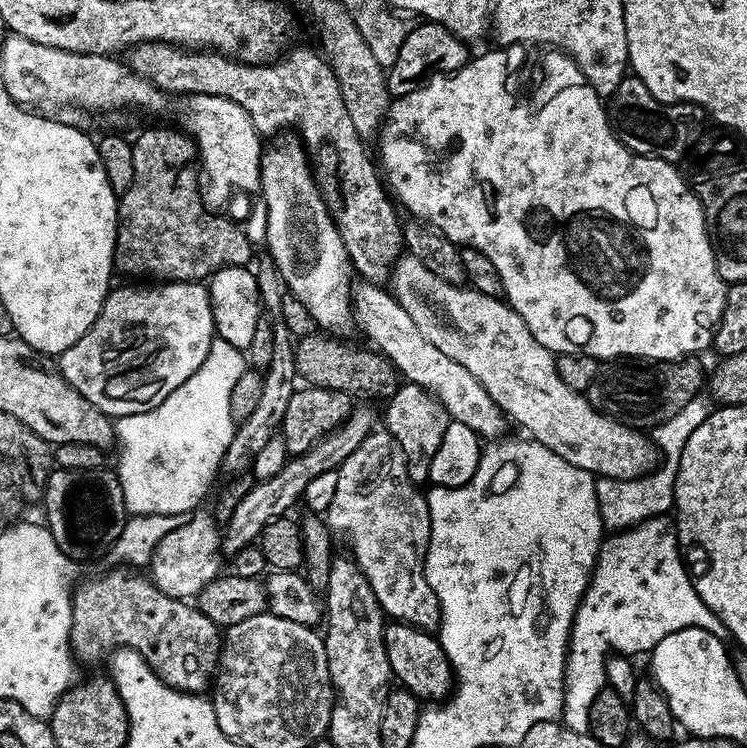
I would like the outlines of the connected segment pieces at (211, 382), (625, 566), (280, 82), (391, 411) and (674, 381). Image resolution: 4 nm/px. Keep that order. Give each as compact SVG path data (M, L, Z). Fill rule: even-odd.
M213 339L206 362L162 406L142 414L130 414L115 421L116 439L120 448L120 465L114 468L122 486L125 509L132 516L160 515L176 516L183 512L194 513L201 507L204 495L212 484L212 479L221 471L223 455L230 446L237 430L237 421L230 414L230 390L234 382L242 378L246 371L246 356L230 342Z
M667 515L656 516L652 520L609 535L603 541L588 589L576 611L572 633L568 635L562 723L575 732L587 732L590 706L606 687L606 666L610 653L623 654L629 658L635 657L635 652L651 653L652 648L658 646L662 638L666 638L666 634L674 634L683 628L705 628L718 637L723 637L726 632L720 617L708 609L706 602L702 602L698 594L680 550L675 523Z
M146 42L127 49L126 63L133 72L146 78L165 94L177 92L181 98L217 96L230 102L238 102L238 106L242 106L242 110L252 116L254 126L261 134L276 132L279 128L297 128L301 136L299 139L306 145L315 187L324 194L324 201L328 203L330 214L338 226L338 234L342 234L342 242L355 273L369 284L387 285L392 269L405 251L402 220L401 217L396 217L397 205L386 191L385 181L373 157L372 160L368 157L368 152L364 149L365 141L358 130L354 130L354 121L350 119L350 110L342 98L338 78L323 55L319 51L311 52L308 48L292 48L288 57L286 56L287 52L283 58L266 64L245 64L243 60L211 50L189 50L175 44Z
M401 383L396 392L387 397L388 409L382 412L382 424L389 434L402 446L402 454L406 454L408 473L417 486L429 483L430 462L434 462L434 453L442 446L442 434L446 434L446 426L450 422L447 410L434 394L430 394L422 386Z
M617 358L601 363L599 372L590 382L586 395L588 400L598 411L612 419L622 422L631 428L651 430L660 424L665 424L674 414L690 402L690 398L701 395L706 384L706 372L704 376L704 364L700 358L685 358L683 360L646 360L643 358Z

